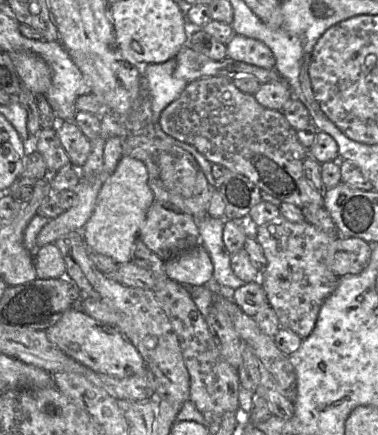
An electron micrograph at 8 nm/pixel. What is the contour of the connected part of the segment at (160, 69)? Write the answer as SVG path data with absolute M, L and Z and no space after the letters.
M172 58L163 63L150 63L144 70L143 77L147 80L151 95L152 123L155 135L162 141L182 148L191 154L202 169L208 183L213 189L216 189L216 181L211 171L212 163L193 146L163 132L159 124L162 111L176 100L188 85L187 81L174 77L176 65L176 59Z

